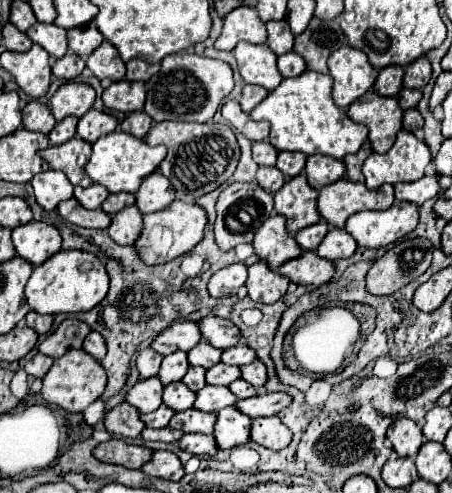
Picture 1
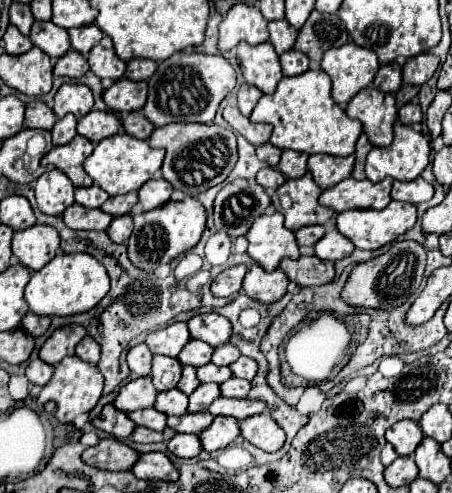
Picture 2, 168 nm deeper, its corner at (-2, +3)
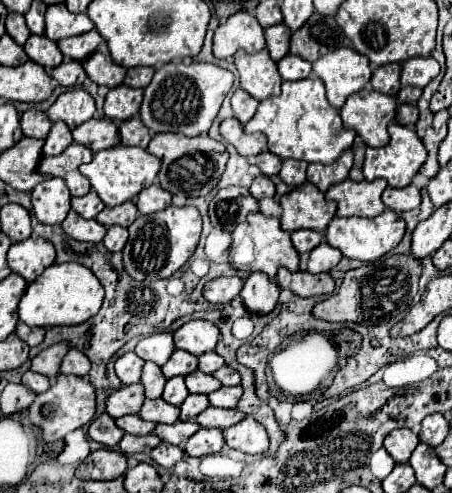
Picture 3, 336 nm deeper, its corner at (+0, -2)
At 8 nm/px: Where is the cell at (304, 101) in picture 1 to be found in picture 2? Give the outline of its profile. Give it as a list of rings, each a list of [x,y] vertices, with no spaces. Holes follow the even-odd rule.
[[[307,70],[305,74],[283,78],[275,94],[265,94],[251,112],[251,122],[273,124],[271,144],[285,150],[297,150],[305,154],[331,154],[331,156],[351,156],[355,152],[355,142],[361,134],[361,122],[351,120],[341,106],[331,98],[331,80],[319,70]]]

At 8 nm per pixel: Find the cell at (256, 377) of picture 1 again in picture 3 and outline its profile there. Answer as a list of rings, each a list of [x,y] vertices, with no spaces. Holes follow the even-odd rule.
[[[221,367],[221,369],[217,369],[217,371],[213,373],[213,377],[215,377],[217,381],[221,381],[221,385],[239,385],[239,383],[241,383],[241,377],[239,377],[237,371],[231,369],[231,367]]]

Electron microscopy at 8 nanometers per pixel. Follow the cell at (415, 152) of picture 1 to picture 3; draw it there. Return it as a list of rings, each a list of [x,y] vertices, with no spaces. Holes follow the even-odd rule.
[[[391,123],[389,125],[391,141],[379,149],[367,149],[363,175],[367,181],[373,179],[387,179],[389,187],[407,187],[413,175],[427,159],[427,151],[421,139],[415,135],[413,129]]]

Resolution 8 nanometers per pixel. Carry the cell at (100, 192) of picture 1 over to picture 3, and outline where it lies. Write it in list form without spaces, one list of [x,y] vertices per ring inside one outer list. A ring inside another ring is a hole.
[[[89,191],[87,195],[83,195],[83,197],[73,197],[71,199],[71,205],[73,205],[73,209],[81,215],[81,217],[85,217],[85,219],[95,219],[97,217],[97,213],[101,213],[103,211],[103,201],[99,199],[99,195],[95,193],[95,191]]]

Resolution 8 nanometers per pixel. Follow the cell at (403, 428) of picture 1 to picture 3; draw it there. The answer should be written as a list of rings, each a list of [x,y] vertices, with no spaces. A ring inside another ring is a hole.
[[[395,429],[385,437],[385,449],[395,459],[395,463],[407,463],[411,451],[417,447],[419,439],[411,429]]]

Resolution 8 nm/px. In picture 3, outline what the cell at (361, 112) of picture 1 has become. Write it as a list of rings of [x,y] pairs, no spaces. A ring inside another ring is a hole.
[[[365,89],[357,91],[357,95],[349,95],[345,101],[345,113],[343,109],[339,113],[343,125],[355,129],[369,147],[383,147],[389,143],[387,125],[395,117],[395,109],[393,97]]]

